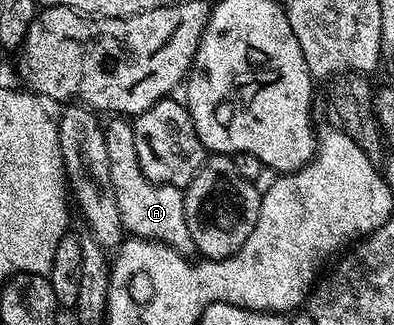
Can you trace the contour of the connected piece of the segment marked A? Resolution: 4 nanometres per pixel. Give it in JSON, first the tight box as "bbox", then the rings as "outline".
{"bbox":[104,116,194,255],"outline":[[[124,116],[113,117],[111,121],[104,126],[106,152],[110,155],[110,184],[114,184],[114,200],[118,200],[118,216],[122,216],[125,231],[137,238],[173,246],[179,254],[191,255],[194,247],[190,228],[186,228],[183,189],[151,182],[138,164],[138,147],[134,144],[132,122]]]}

